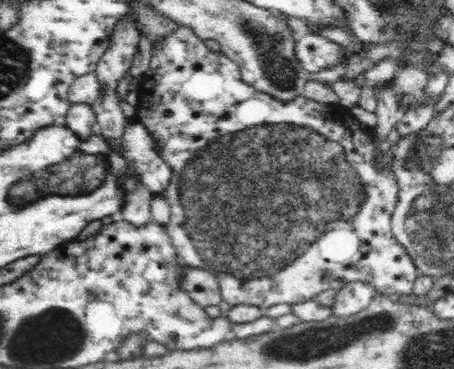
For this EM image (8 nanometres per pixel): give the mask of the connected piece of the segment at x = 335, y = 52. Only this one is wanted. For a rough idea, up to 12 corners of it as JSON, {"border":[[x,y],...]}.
{"border":[[314,32],[296,42],[294,53],[311,75],[347,62],[340,45]]}

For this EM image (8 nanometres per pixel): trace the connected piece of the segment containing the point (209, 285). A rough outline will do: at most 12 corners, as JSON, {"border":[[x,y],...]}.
{"border":[[185,267],[179,288],[205,309],[219,306],[221,290],[215,276]]}

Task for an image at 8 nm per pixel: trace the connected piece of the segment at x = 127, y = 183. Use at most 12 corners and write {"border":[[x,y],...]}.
{"border":[[119,176],[125,192],[122,218],[151,221],[152,193],[134,177]]}

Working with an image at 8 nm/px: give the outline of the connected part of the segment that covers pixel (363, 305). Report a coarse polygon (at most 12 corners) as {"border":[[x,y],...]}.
{"border":[[354,281],[336,292],[330,308],[346,318],[369,308],[377,293]]}

